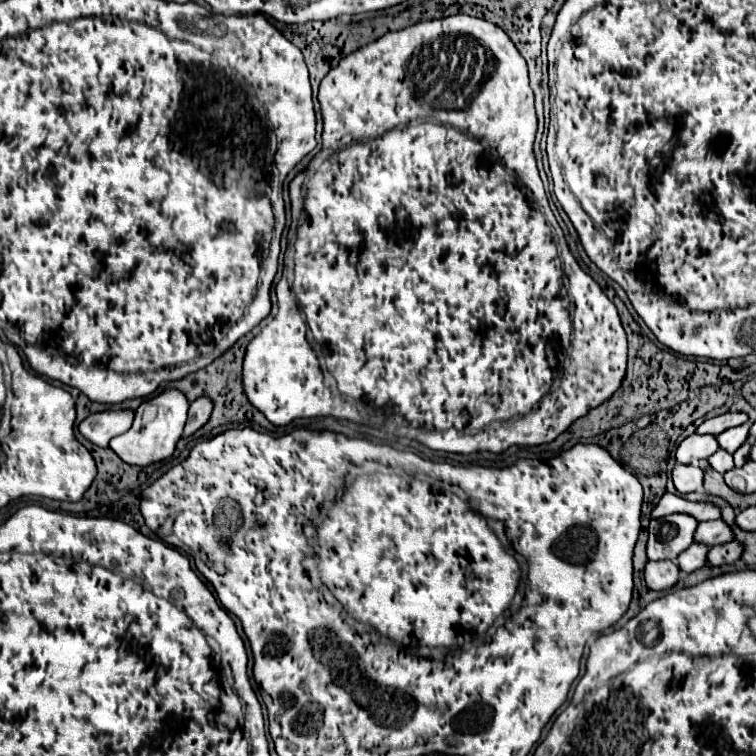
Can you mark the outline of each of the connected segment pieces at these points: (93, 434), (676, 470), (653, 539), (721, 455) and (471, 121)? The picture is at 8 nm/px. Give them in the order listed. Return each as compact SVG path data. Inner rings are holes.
M131 409L97 411L97 413L91 413L91 415L79 425L79 433L81 433L87 441L91 441L93 445L109 447L109 441L111 441L115 435L121 435L121 433L125 433L125 431L131 427L133 417L135 417L135 411L131 411Z
M681 465L673 467L673 483L679 493L703 491L703 471L697 465Z
M673 513L661 519L651 519L647 557L651 561L677 559L693 543L697 519L687 513Z
M719 449L717 453L713 453L713 455L709 457L709 463L711 463L711 467L713 467L715 471L725 473L725 471L733 469L733 455L731 455L731 453L725 453L725 449Z
M451 15L445 19L421 21L407 29L387 33L375 43L351 53L341 59L335 69L327 73L319 87L319 105L323 115L323 147L335 149L335 153L317 169L315 177L307 185L305 195L305 211L307 219L299 227L297 221L303 211L304 198L301 194L302 183L297 175L289 185L291 201L291 229L289 241L295 241L295 283L293 291L288 283L281 281L276 285L278 299L277 315L269 321L259 335L247 345L245 363L243 363L243 387L251 405L265 413L267 420L273 425L288 425L297 417L321 417L333 415L339 419L355 419L371 425L385 427L387 431L417 439L419 443L451 453L473 453L473 451L493 451L501 453L509 445L541 445L553 441L561 435L575 419L587 415L587 411L601 405L609 399L627 367L627 339L619 321L619 313L601 287L579 267L575 261L564 233L553 217L547 197L543 191L543 183L535 165L533 141L537 133L537 117L535 117L534 93L529 87L527 65L519 55L513 41L491 21L469 17L469 15ZM307 325L311 327L315 343L323 345L321 349L321 365L337 381L337 389L343 397L355 399L357 409L345 405L345 401L333 393L333 389L325 383L317 353L307 339ZM551 391L553 397L547 397L543 407L535 407L541 397Z

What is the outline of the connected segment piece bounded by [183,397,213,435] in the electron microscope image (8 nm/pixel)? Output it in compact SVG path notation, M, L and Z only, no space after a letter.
M199 397L197 401L193 401L189 407L189 419L183 429L183 435L191 435L199 427L203 427L211 415L211 409L213 409L213 403L209 401L209 397Z

